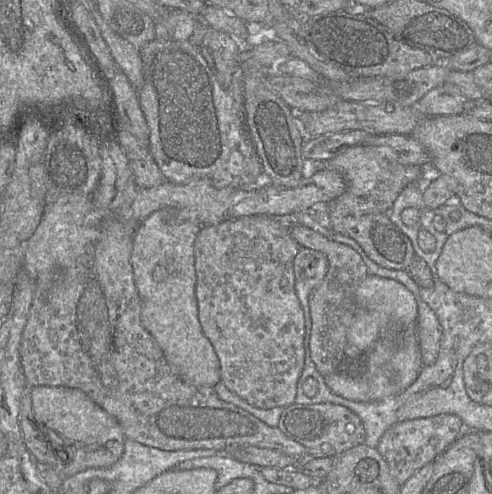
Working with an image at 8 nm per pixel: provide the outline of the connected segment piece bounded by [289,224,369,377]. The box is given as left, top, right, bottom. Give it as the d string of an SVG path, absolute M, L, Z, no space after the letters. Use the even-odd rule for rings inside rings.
M293 224L289 232L300 248L319 251L328 260L327 273L309 299L312 321L310 357L317 371L325 377L339 371L346 361L347 332L356 311L355 291L369 273L364 261L352 248L334 242L300 224Z

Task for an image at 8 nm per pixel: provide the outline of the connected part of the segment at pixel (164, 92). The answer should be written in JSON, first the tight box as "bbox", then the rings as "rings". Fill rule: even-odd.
{"bbox":[138,38,262,189],"rings":[[[155,38],[141,48],[140,57],[143,70],[143,85],[138,91],[138,99],[149,127],[149,150],[164,180],[173,184],[184,184],[198,178],[209,178],[217,189],[226,187],[242,188],[254,183],[262,174],[262,165],[245,127],[244,104],[237,103],[233,96],[221,87],[202,55],[200,48],[193,45],[190,41],[160,41]]]}

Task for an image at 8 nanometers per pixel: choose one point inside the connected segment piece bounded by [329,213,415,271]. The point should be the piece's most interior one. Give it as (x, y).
(383, 243)

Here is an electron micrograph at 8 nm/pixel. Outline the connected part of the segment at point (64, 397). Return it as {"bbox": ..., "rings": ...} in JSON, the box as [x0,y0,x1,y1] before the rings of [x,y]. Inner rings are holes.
{"bbox":[31,386,126,478],"rings":[[[35,386],[31,390],[36,423],[57,455],[55,471],[67,478],[89,468],[107,468],[124,452],[126,440],[119,422],[82,390],[64,386]]]}

